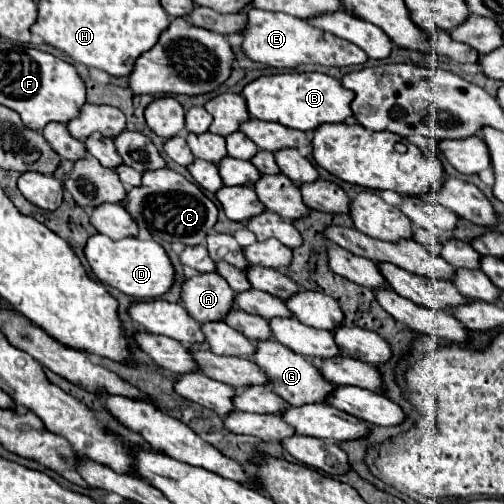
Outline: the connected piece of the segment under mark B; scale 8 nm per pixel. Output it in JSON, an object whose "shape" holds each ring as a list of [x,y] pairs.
{"shape":[[[278,72],[260,76],[244,86],[242,96],[252,118],[280,122],[302,132],[314,130],[324,122],[344,122],[352,116],[352,92],[344,90],[338,80],[322,72]]]}

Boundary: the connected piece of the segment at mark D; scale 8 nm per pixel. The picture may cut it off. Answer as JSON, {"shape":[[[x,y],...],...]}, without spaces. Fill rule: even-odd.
{"shape":[[[92,234],[86,242],[84,254],[92,272],[102,284],[112,286],[138,300],[158,298],[164,292],[168,292],[168,288],[174,282],[174,268],[164,248],[154,240],[140,240],[136,236],[126,236],[118,242],[112,242],[104,234]]]}

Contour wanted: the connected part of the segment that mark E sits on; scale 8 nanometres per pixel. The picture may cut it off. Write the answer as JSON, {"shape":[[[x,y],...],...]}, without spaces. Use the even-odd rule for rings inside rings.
{"shape":[[[258,8],[248,10],[248,24],[240,30],[242,52],[264,66],[294,68],[298,64],[322,64],[322,66],[350,66],[368,60],[366,52],[330,32],[308,26],[304,20],[290,14],[276,14]]]}

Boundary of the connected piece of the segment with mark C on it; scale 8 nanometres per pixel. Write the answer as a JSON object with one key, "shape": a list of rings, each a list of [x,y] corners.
{"shape":[[[170,168],[144,170],[142,184],[126,192],[124,208],[128,210],[128,214],[132,214],[138,228],[152,232],[154,240],[182,242],[188,246],[204,244],[204,238],[214,228],[218,218],[216,204],[194,182],[186,180],[182,174]]]}

